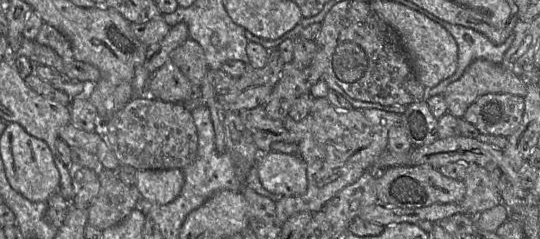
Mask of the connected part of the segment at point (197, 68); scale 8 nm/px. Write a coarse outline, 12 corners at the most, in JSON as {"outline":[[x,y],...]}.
{"outline":[[192,39],[169,60],[195,85],[209,70],[204,50]]}

